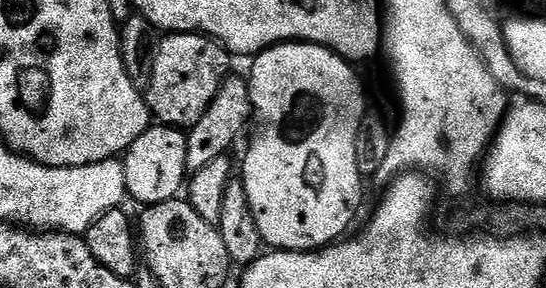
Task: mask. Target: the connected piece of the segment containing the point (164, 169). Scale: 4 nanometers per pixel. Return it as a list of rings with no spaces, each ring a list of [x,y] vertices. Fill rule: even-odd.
[[[151,125],[129,146],[123,156],[125,190],[130,200],[148,205],[178,198],[187,183],[184,130],[164,125]]]

